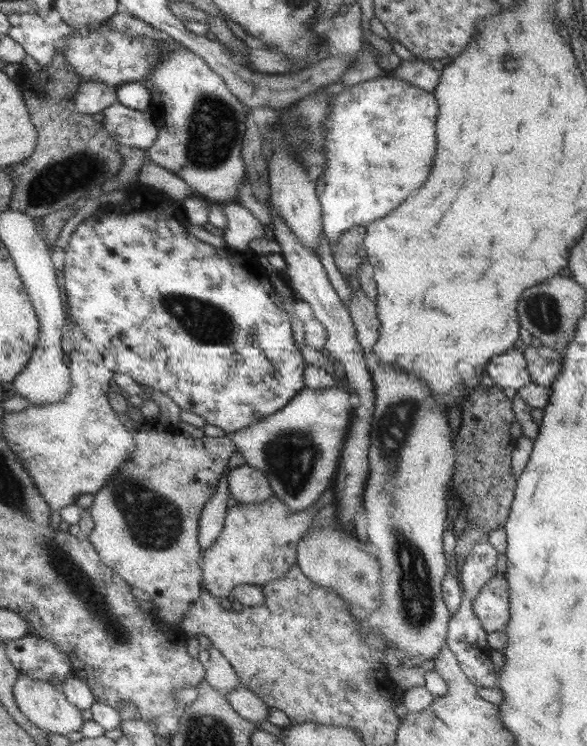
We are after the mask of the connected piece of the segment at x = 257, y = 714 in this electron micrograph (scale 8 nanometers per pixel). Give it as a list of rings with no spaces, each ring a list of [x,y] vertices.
[[[243,685],[234,688],[234,690],[230,690],[224,697],[228,701],[228,704],[242,718],[256,724],[267,721],[269,706],[258,695],[250,692]]]

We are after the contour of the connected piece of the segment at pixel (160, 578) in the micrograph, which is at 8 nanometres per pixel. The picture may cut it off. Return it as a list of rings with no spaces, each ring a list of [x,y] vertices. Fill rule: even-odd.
[[[124,412],[118,416],[126,430],[136,442],[136,451],[130,453],[129,461],[108,480],[102,490],[93,495],[94,501],[88,508],[94,521],[89,542],[99,553],[101,561],[111,568],[122,580],[140,588],[150,596],[156,606],[156,614],[164,625],[178,626],[191,609],[191,604],[201,595],[200,543],[198,543],[199,518],[206,502],[214,496],[218,483],[226,478],[228,460],[237,447],[230,436],[223,438],[184,438],[177,429],[161,427],[156,420],[142,418],[140,422],[130,420]]]

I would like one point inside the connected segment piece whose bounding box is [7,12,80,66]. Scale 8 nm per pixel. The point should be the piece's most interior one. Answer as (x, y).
(39, 37)

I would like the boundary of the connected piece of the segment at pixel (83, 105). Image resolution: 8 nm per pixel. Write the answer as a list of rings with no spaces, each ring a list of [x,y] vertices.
[[[84,82],[79,84],[75,96],[77,109],[84,114],[102,113],[105,108],[117,101],[117,89],[100,82]]]

